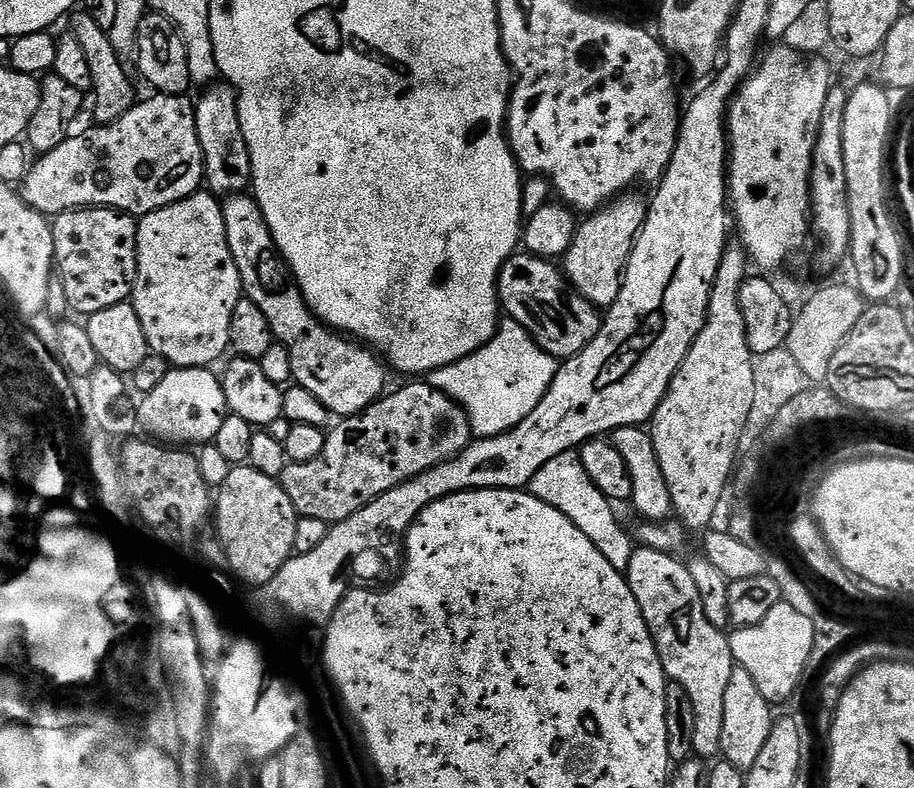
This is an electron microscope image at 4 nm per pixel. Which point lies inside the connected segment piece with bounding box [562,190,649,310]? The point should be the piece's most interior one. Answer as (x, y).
(603, 242)

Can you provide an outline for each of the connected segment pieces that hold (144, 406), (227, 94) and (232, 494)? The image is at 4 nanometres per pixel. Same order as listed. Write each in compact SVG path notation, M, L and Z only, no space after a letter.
M206 366L203 368L171 369L166 378L154 390L145 393L142 399L144 400L138 408L138 420L141 426L148 430L147 433L155 439L174 444L191 444L190 442L205 444L215 441L222 428L222 423L225 422L225 418L230 412L224 385L219 375L212 373L212 370Z
M213 82L203 89L200 100L195 101L198 142L201 143L201 154L204 155L204 177L207 187L216 194L240 194L251 185L252 163L246 138L242 134L242 122L238 118L236 91L227 82Z
M248 462L237 464L240 464L237 468L236 465L229 467L226 482L219 485L218 495L214 500L214 518L220 522L221 532L218 532L218 536L226 549L227 563L235 575L243 583L245 580L248 584L262 586L270 582L270 578L274 578L274 574L278 574L280 567L297 551L298 511L296 512L296 504L292 501L293 493L291 491L288 493L279 484L280 480L277 477Z

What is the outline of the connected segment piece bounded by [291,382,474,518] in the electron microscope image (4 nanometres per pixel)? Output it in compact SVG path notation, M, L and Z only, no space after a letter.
M420 382L391 392L381 396L365 412L343 417L339 421L340 425L328 432L328 441L318 458L291 465L292 480L297 488L295 491L309 496L321 508L317 508L321 513L332 518L352 516L374 502L374 498L386 494L386 490L394 490L394 486L454 458L467 444L472 443L474 431L468 412L442 389Z

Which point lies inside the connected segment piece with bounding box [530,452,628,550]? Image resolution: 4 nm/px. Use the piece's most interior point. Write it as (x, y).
(563, 481)

